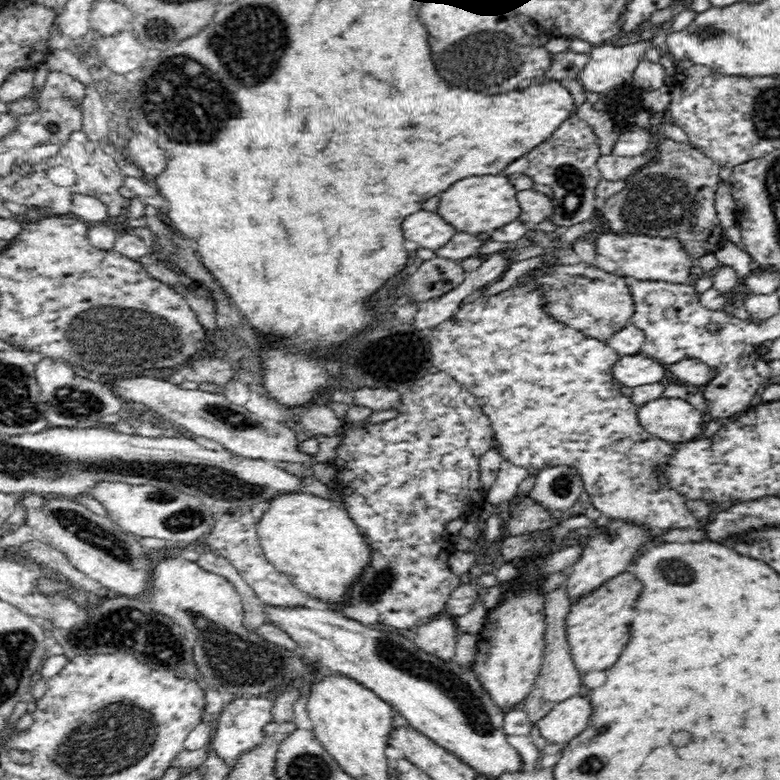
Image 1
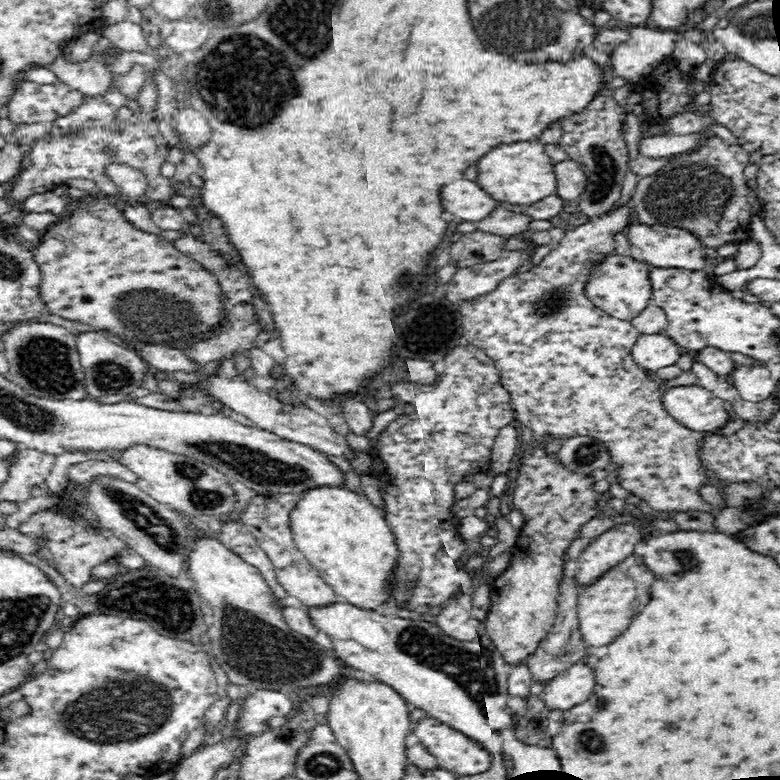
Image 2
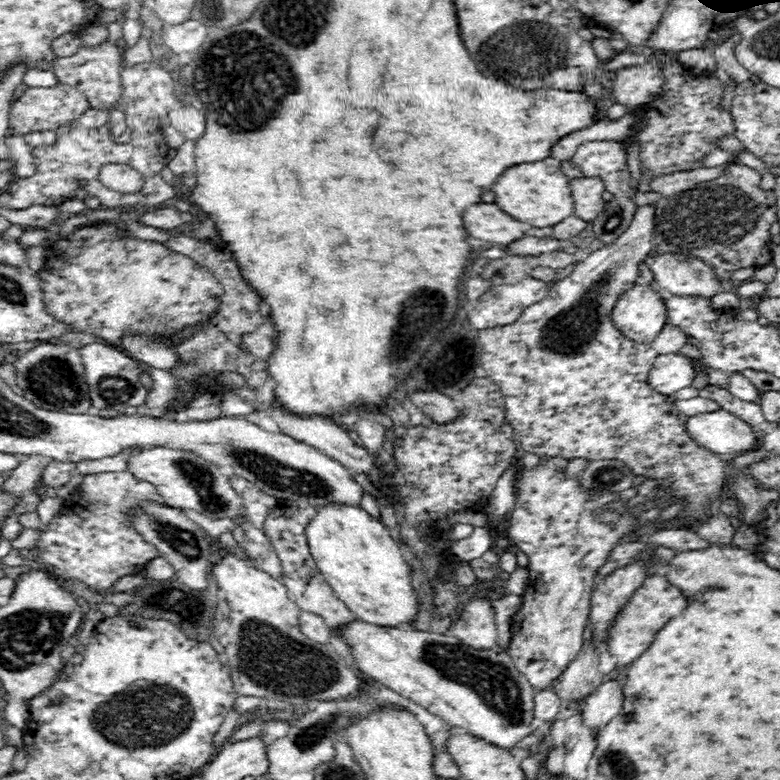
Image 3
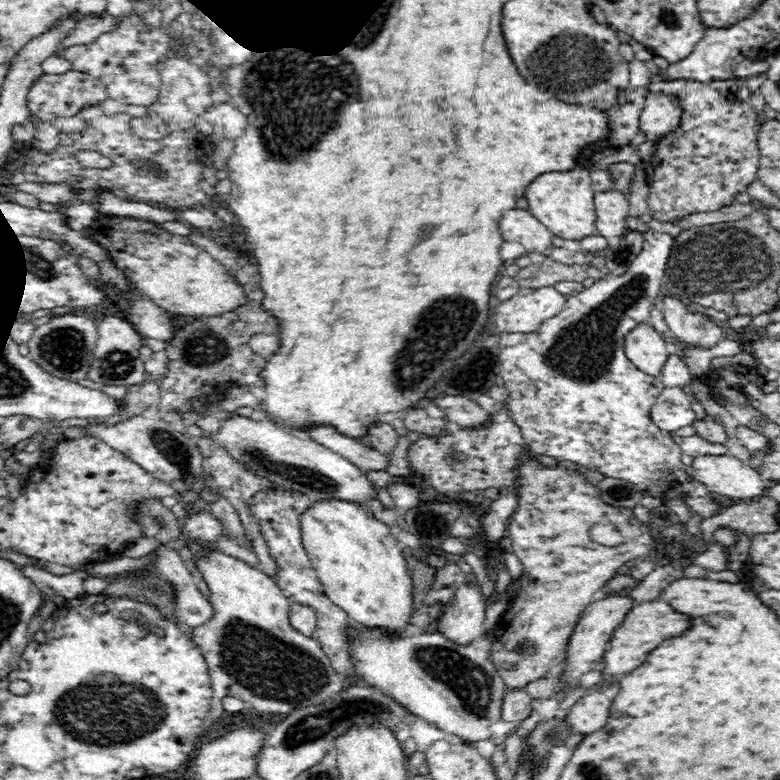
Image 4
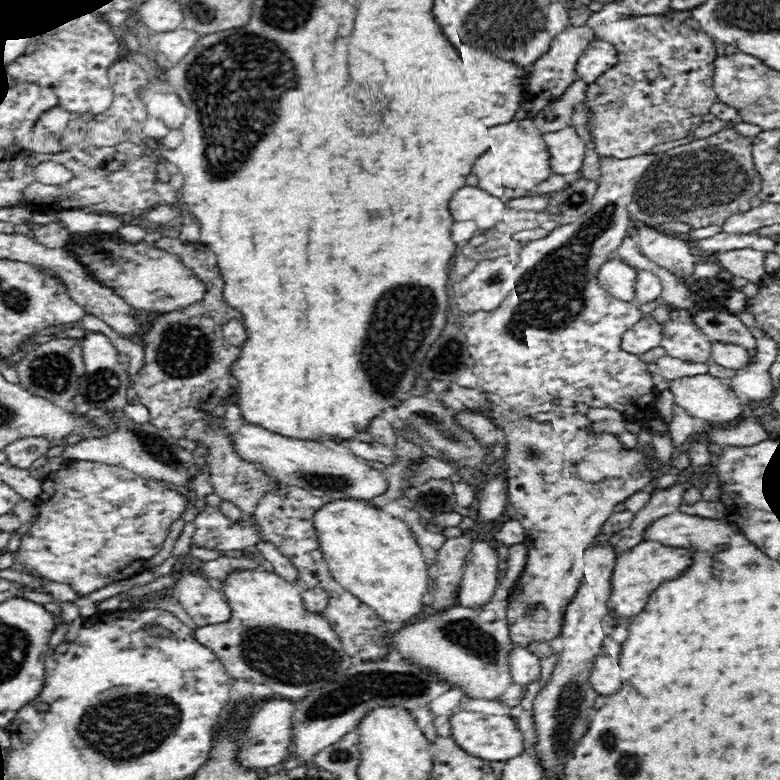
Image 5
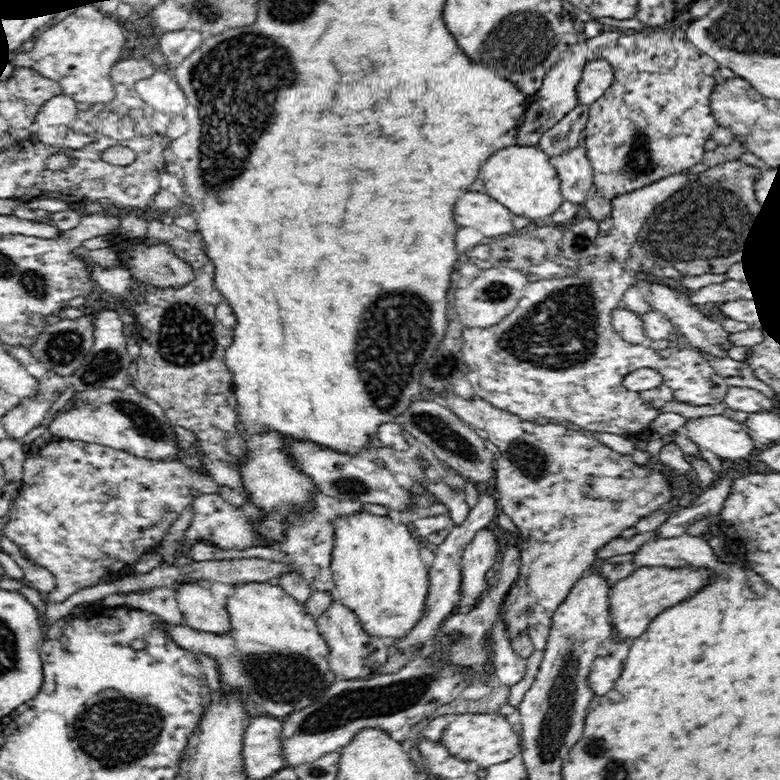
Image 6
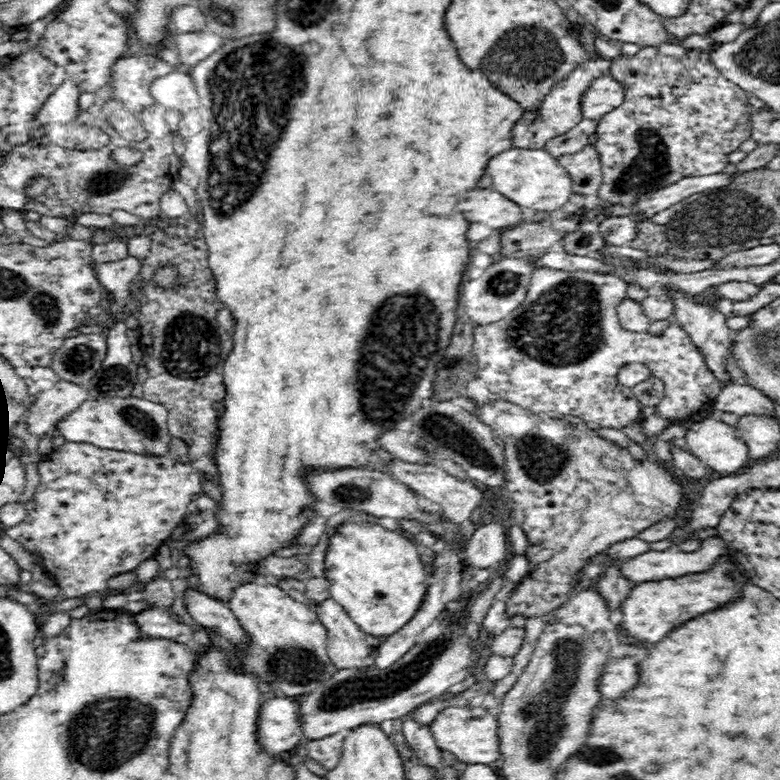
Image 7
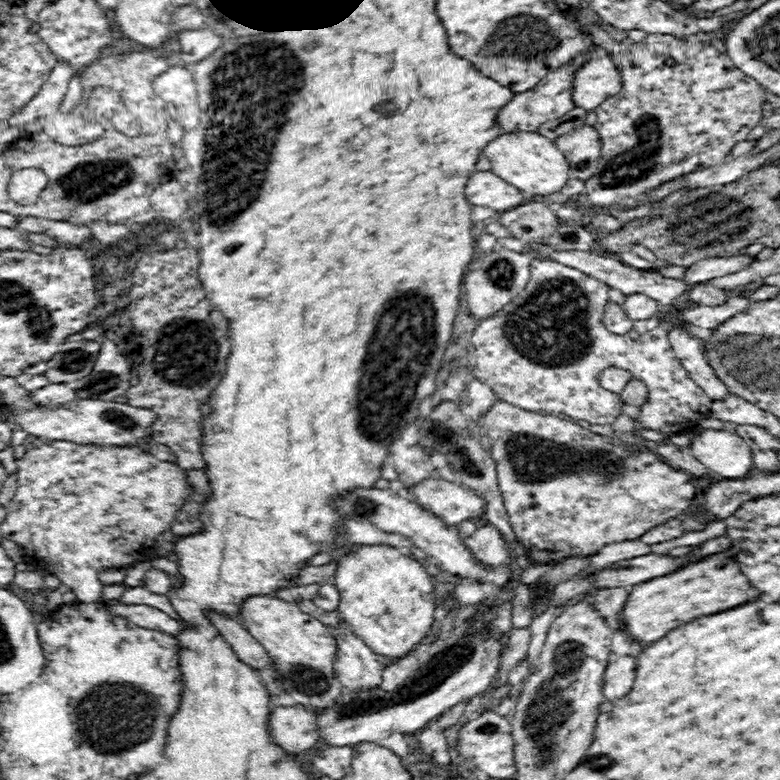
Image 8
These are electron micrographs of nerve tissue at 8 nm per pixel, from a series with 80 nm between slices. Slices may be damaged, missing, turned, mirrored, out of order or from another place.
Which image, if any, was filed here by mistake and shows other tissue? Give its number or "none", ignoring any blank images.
none

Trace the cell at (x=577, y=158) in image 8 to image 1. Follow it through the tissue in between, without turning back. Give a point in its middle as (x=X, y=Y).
(x=537, y=207)

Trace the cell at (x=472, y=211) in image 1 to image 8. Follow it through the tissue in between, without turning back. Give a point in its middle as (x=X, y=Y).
(x=532, y=164)

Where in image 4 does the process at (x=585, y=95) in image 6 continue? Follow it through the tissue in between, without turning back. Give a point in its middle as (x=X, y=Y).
(x=661, y=114)

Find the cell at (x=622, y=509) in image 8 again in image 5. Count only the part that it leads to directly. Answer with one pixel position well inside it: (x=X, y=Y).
(x=566, y=533)

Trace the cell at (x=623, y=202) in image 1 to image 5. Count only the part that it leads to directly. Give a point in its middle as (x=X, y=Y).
(x=704, y=183)

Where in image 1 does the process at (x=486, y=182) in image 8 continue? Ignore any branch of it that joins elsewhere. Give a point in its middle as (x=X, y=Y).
(x=428, y=229)

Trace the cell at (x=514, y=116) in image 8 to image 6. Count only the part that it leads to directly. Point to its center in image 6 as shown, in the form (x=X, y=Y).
(x=559, y=93)

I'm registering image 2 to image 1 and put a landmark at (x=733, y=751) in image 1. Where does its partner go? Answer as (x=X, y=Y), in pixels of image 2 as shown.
(x=719, y=744)

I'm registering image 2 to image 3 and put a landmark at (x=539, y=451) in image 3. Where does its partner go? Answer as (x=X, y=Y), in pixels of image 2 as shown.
(x=532, y=418)

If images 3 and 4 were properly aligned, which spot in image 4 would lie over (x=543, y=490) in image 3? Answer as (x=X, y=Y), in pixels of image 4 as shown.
(x=550, y=499)

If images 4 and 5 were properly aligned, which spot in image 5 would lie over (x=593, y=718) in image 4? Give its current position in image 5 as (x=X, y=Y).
(x=604, y=684)

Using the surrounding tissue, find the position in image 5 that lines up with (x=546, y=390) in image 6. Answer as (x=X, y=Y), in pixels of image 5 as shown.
(x=544, y=361)

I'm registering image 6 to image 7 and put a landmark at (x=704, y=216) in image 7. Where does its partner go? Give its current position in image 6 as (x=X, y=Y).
(x=693, y=223)

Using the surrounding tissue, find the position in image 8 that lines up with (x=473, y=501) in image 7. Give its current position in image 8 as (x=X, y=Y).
(x=463, y=510)

